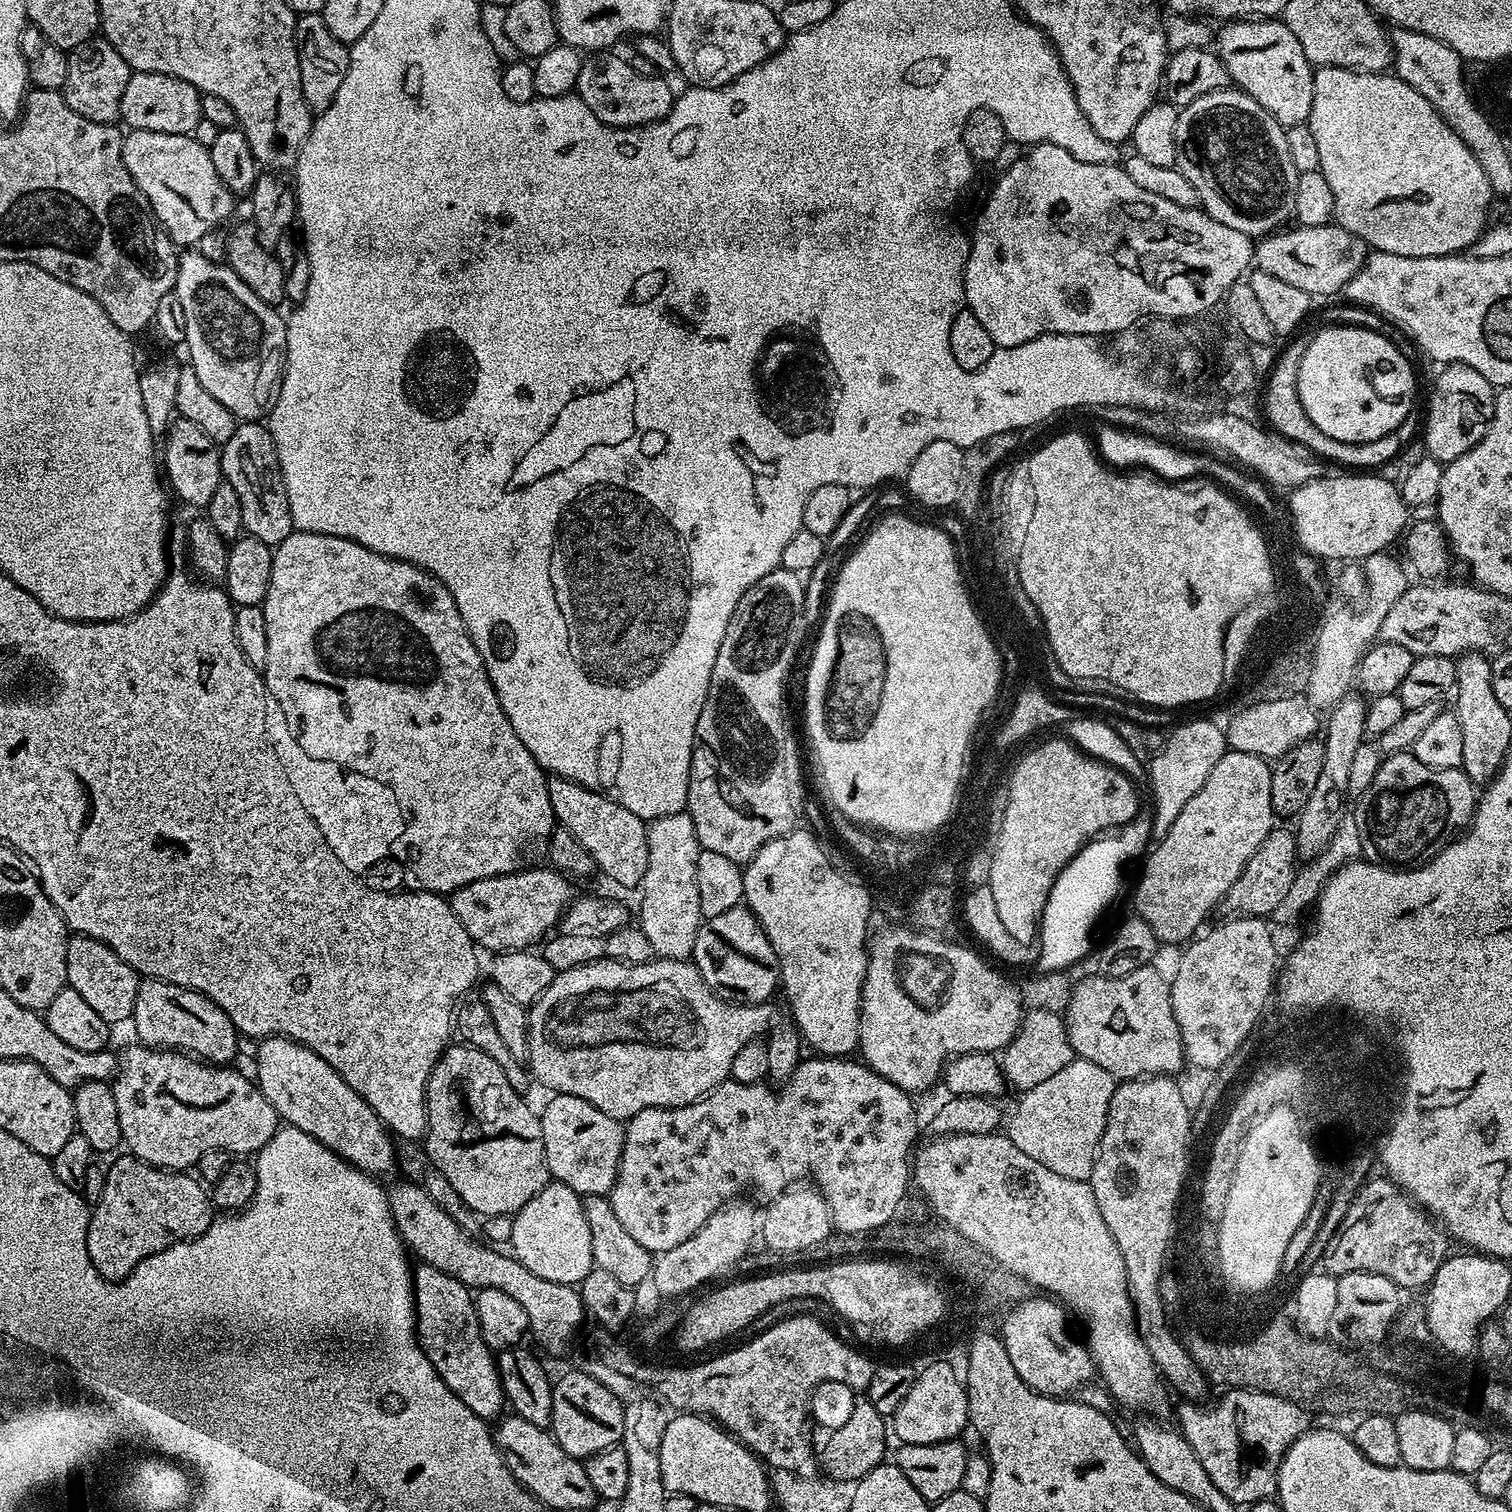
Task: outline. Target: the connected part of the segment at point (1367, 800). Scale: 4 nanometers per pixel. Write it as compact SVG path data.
M1411 751L1394 752L1385 755L1378 766L1378 774L1374 774L1374 782L1370 782L1370 786L1366 786L1364 793L1355 801L1356 824L1354 824L1354 831L1360 835L1360 851L1363 859L1370 860L1373 864L1383 864L1385 866L1416 866L1421 862L1434 859L1440 853L1445 841L1451 842L1457 839L1471 825L1472 817L1476 815L1477 799L1477 785L1472 783L1472 780L1465 774L1463 767L1435 768L1434 766L1426 766L1426 762L1418 762L1418 758L1414 758Z

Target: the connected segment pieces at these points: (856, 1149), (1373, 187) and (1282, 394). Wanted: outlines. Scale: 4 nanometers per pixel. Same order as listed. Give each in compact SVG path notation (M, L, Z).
M812 1058L816 1060L801 1059L799 1066L794 1070L790 1079L783 1081L781 1092L772 1093L767 1088L767 1083L743 1084L731 1078L724 1081L703 1100L696 1100L693 1104L687 1104L681 1108L647 1108L638 1114L634 1114L626 1121L624 1129L624 1145L622 1146L622 1158L620 1169L616 1175L616 1181L611 1192L608 1193L608 1201L612 1203L612 1209L622 1226L633 1238L646 1250L653 1254L659 1254L666 1250L674 1250L678 1242L686 1242L693 1234L705 1224L723 1204L733 1199L743 1188L753 1184L760 1196L775 1198L787 1192L789 1188L799 1185L803 1176L812 1175L815 1187L824 1193L828 1208L832 1212L832 1227L837 1233L845 1232L848 1236L856 1236L859 1232L872 1232L875 1228L883 1229L893 1223L892 1215L900 1208L904 1200L904 1191L910 1188L910 1153L913 1151L916 1140L916 1108L912 1105L913 1097L903 1092L894 1082L882 1078L868 1067L867 1064L856 1058Z
M1330 66L1329 68L1316 68L1314 72L1314 102L1310 106L1310 114L1306 123L1310 126L1310 131L1314 133L1314 138L1318 145L1318 162L1320 163L1321 174L1330 182L1330 191L1334 193L1334 206L1336 214L1335 223L1340 227L1350 230L1358 238L1362 238L1369 249L1377 252L1389 252L1399 256L1409 256L1410 258L1430 258L1431 256L1454 256L1471 249L1472 243L1485 230L1489 223L1488 207L1494 201L1494 193L1482 166L1478 166L1478 158L1470 154L1466 142L1454 134L1454 130L1443 120L1406 82L1399 80L1394 74L1384 72L1355 72L1349 68L1339 68Z
M1293 339L1288 349L1276 360L1272 373L1268 376L1268 385L1264 388L1264 416L1267 427L1278 435L1284 436L1292 444L1300 445L1313 457L1329 456L1336 464L1345 464L1348 470L1379 470L1384 464L1394 459L1401 451L1412 443L1418 432L1418 424L1415 419L1409 418L1400 423L1399 428L1390 430L1390 434L1382 434L1382 438L1374 438L1374 442L1365 444L1351 444L1350 442L1338 442L1334 438L1326 438L1322 430L1310 422L1306 410L1302 410L1302 402L1298 398L1298 366L1304 353L1305 341Z

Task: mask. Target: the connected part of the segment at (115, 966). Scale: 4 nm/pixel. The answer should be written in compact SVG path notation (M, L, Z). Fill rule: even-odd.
M79 934L73 935L68 941L66 950L67 987L78 990L86 1003L102 1017L109 1026L116 1026L131 1021L134 1010L134 998L138 998L138 986L141 977L110 946L100 940Z

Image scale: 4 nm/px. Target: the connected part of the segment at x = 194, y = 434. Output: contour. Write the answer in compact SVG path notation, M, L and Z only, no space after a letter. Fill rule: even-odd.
M176 418L168 425L162 440L162 472L166 477L167 487L174 496L176 491L176 496L182 503L200 510L207 509L214 490L218 490L224 479L220 465L220 449L221 445L215 444L204 431L198 430L194 422Z

